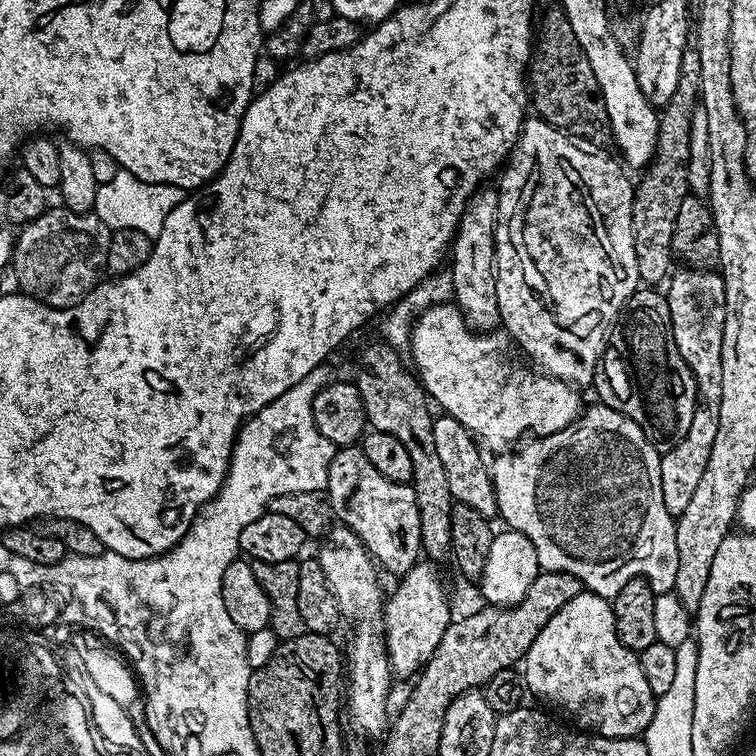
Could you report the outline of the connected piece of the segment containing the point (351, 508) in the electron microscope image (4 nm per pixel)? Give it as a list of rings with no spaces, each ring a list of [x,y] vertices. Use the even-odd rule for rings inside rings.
[[[344,446],[332,455],[326,495],[333,517],[351,528],[385,573],[406,573],[421,559],[420,519],[411,484],[382,478],[367,460],[363,447]]]

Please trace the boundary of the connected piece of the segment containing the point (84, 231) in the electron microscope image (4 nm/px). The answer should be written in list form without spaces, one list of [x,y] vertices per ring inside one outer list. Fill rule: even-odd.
[[[63,206],[49,207],[38,218],[34,218],[29,224],[23,225],[19,229],[18,235],[14,240],[14,247],[12,249],[12,262],[10,271],[18,278],[18,286],[20,292],[26,296],[33,296],[35,300],[40,300],[43,304],[49,304],[51,308],[72,308],[82,297],[87,294],[91,288],[96,287],[101,283],[102,277],[106,272],[106,254],[110,254],[110,238],[112,237],[113,229],[106,226],[106,222],[102,222],[92,212],[72,212]]]

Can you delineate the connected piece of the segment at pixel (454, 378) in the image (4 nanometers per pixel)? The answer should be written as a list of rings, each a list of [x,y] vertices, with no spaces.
[[[455,303],[436,304],[416,317],[410,329],[411,348],[412,360],[416,363],[414,372],[425,393],[433,401],[436,399],[440,403],[441,413],[462,422],[462,426],[466,426],[466,430],[481,449],[488,451],[489,448],[492,454],[507,453],[513,445],[525,439],[523,436],[527,432],[536,432],[532,434],[537,437],[554,434],[573,424],[582,411],[580,396],[576,393],[579,391],[573,385],[566,384],[553,376],[546,376],[533,367],[507,332],[474,330]]]

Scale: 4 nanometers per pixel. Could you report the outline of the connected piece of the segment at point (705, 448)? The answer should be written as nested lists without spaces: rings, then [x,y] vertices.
[[[684,270],[671,273],[667,281],[666,299],[670,310],[670,326],[674,334],[674,346],[692,371],[696,380],[696,409],[686,438],[678,442],[660,458],[662,474],[662,502],[673,518],[680,516],[690,503],[690,497],[698,487],[698,481],[710,462],[710,446],[718,434],[718,410],[722,398],[722,330],[726,322],[726,294],[724,278],[716,270]]]

